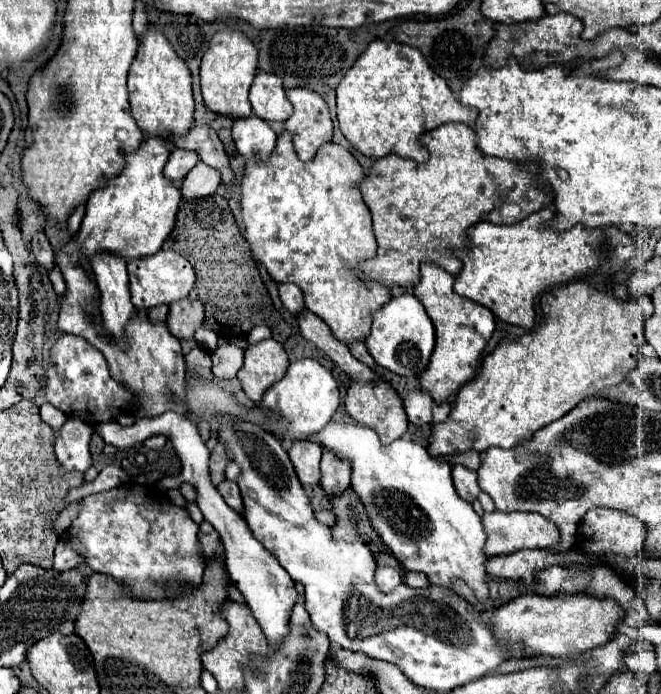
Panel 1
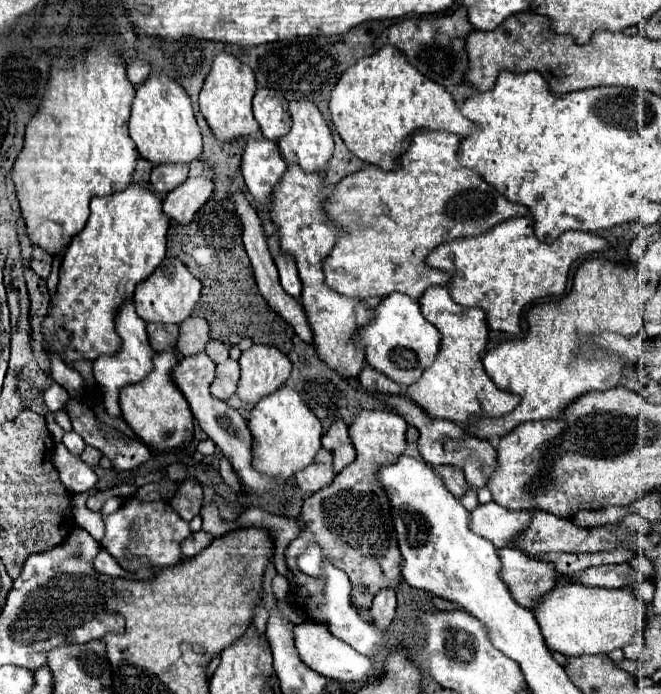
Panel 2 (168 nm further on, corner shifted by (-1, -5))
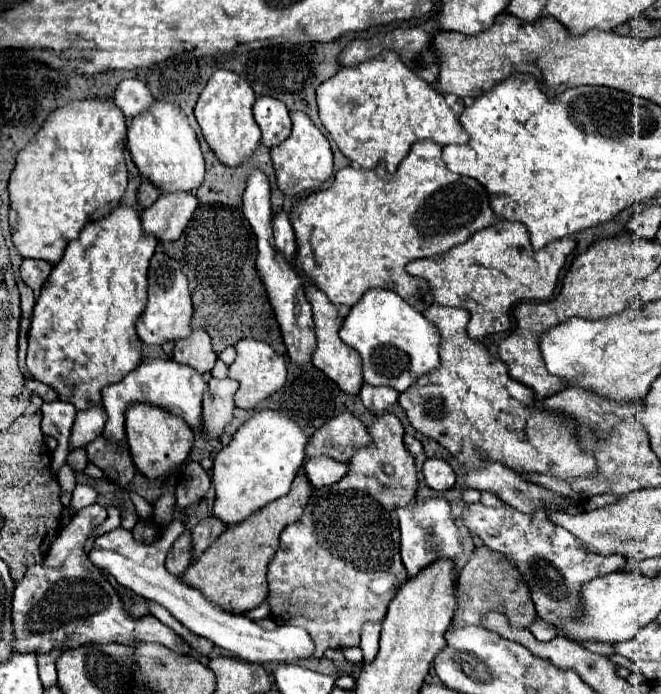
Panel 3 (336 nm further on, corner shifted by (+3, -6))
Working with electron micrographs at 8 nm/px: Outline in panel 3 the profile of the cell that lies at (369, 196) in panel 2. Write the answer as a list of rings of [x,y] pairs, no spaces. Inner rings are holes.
[[[426,139],[412,145],[394,173],[388,173],[384,165],[376,169],[344,167],[336,173],[336,179],[328,189],[312,193],[296,203],[294,211],[298,217],[292,221],[298,243],[296,261],[334,305],[352,307],[368,289],[390,289],[414,309],[424,311],[434,303],[434,295],[424,279],[406,273],[406,265],[414,259],[442,255],[454,245],[466,243],[470,235],[496,223],[498,217],[490,207],[486,189],[470,177],[452,173],[442,161],[440,151],[442,147],[438,143]]]

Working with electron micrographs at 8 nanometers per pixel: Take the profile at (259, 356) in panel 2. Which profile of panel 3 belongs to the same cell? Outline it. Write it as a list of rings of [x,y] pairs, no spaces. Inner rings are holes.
[[[242,339],[236,343],[236,359],[228,371],[228,377],[240,383],[240,389],[236,391],[236,397],[234,397],[236,407],[254,409],[260,401],[274,395],[286,383],[286,375],[288,373],[286,373],[284,357],[276,355],[268,343],[256,341],[256,339]]]

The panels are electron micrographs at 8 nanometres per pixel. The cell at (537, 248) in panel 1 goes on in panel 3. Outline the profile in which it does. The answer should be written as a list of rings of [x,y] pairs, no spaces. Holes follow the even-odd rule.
[[[496,221],[492,227],[478,231],[472,235],[466,243],[452,247],[444,255],[418,259],[406,265],[406,271],[414,277],[422,277],[430,283],[434,291],[434,301],[438,305],[448,307],[462,307],[470,311],[470,323],[468,323],[468,335],[472,339],[484,337],[488,333],[500,333],[510,329],[510,309],[512,305],[520,301],[546,301],[552,297],[556,283],[558,283],[558,271],[564,267],[564,257],[568,257],[576,247],[576,239],[566,237],[560,241],[548,243],[542,251],[534,251],[526,227],[518,221]]]

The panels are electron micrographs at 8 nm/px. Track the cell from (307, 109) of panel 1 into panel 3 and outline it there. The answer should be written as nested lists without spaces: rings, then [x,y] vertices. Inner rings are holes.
[[[290,111],[290,117],[294,123],[292,133],[284,143],[272,147],[272,163],[280,191],[286,195],[296,195],[306,189],[318,189],[332,175],[332,151],[324,133],[312,123],[308,115],[302,111]]]

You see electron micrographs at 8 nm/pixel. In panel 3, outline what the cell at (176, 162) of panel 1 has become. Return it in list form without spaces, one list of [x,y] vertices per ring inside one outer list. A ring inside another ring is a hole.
[[[142,181],[140,189],[138,189],[138,201],[140,201],[142,207],[150,207],[160,195],[162,195],[162,191],[160,191],[154,183],[150,183],[150,181]]]

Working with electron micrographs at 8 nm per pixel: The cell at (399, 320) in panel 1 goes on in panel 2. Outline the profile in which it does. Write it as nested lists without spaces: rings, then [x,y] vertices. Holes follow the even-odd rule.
[[[394,292],[384,296],[380,304],[372,308],[372,320],[366,326],[360,326],[352,340],[364,348],[366,362],[374,370],[400,386],[410,386],[436,360],[442,336],[440,330],[422,316],[418,302],[400,292]]]

